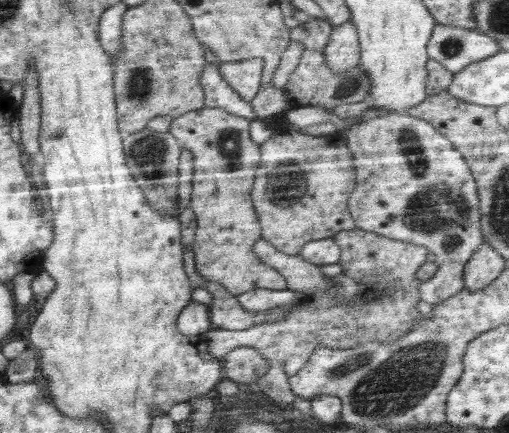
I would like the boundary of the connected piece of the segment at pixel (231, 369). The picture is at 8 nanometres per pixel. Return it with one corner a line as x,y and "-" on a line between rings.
239,347
222,358
223,380
230,380
245,387
264,377
271,364
261,356
257,348

